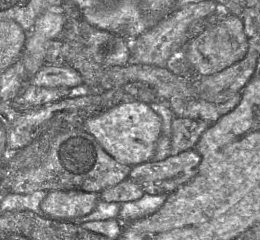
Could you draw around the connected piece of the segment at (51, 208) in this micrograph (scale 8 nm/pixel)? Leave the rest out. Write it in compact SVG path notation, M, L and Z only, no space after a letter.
M52 191L41 203L43 214L54 220L70 220L88 215L99 201L99 193Z

